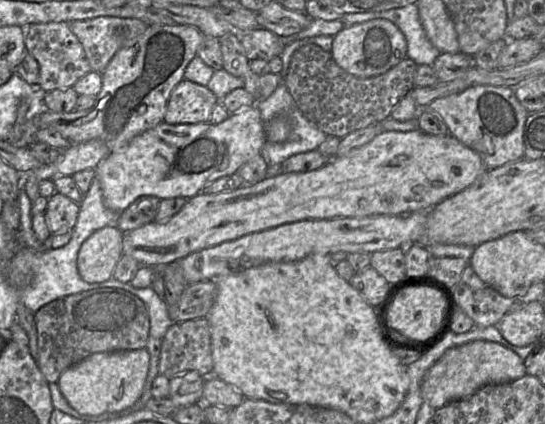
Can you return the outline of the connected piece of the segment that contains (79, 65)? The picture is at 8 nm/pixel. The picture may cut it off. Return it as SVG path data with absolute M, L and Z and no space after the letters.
M68 22L36 23L25 28L26 52L31 54L39 65L38 85L49 92L55 89L68 89L84 75L91 72L82 44L71 31Z

